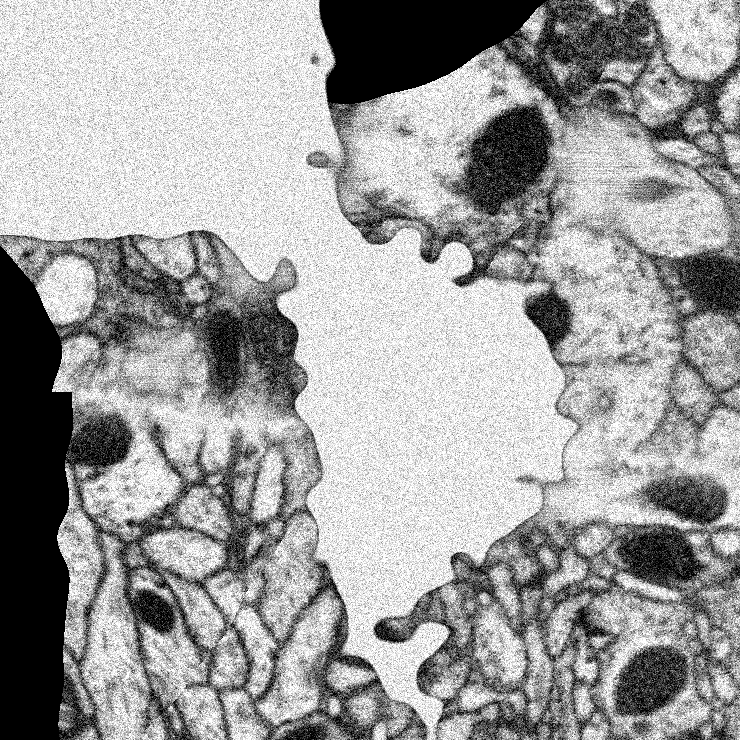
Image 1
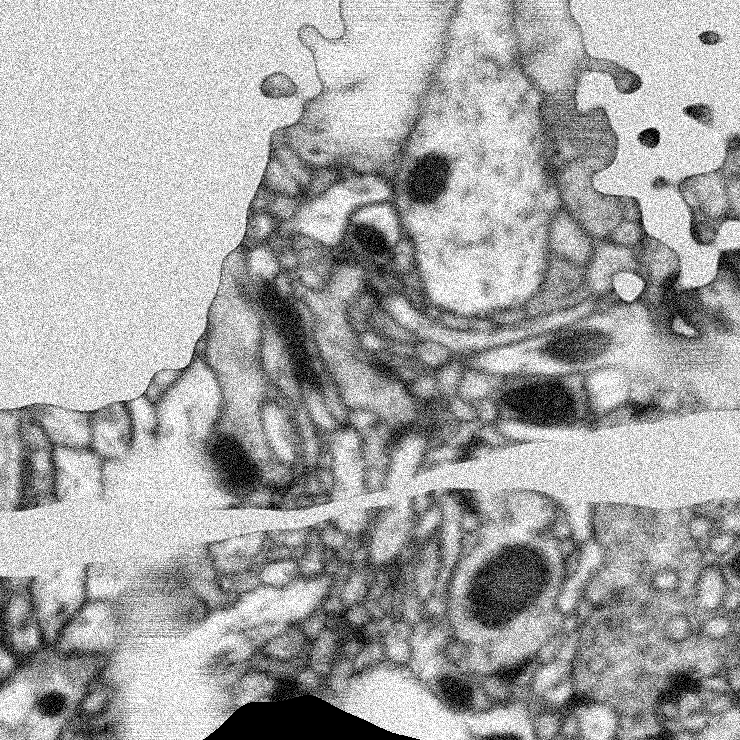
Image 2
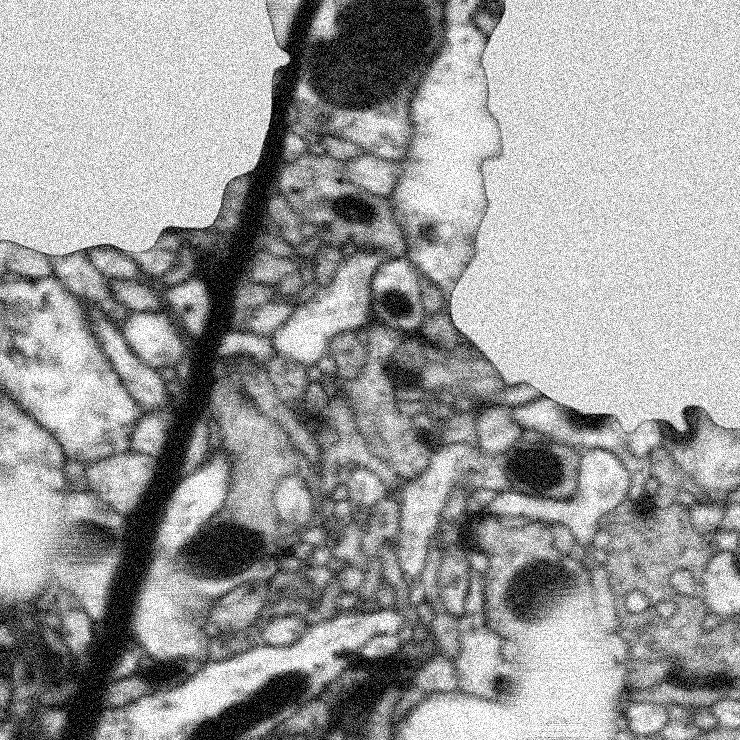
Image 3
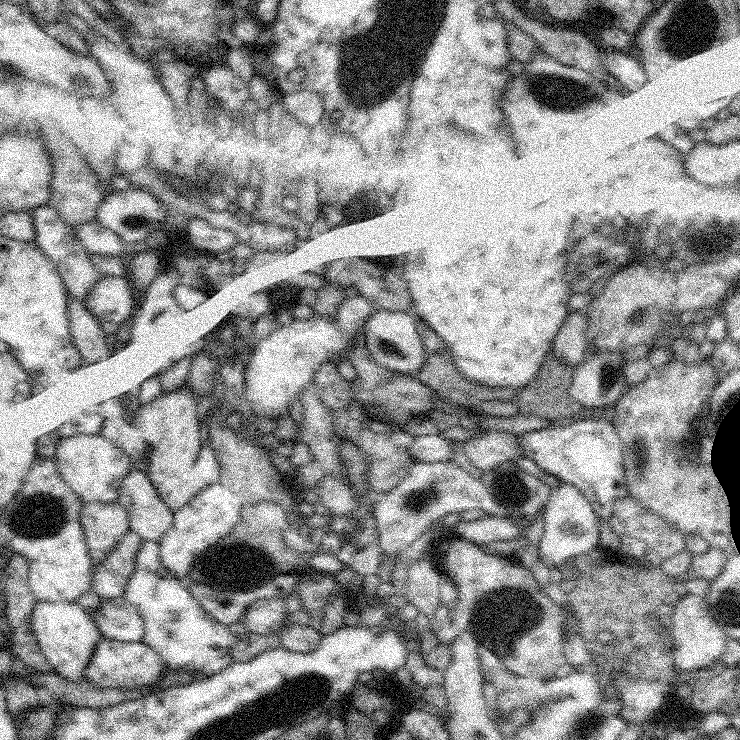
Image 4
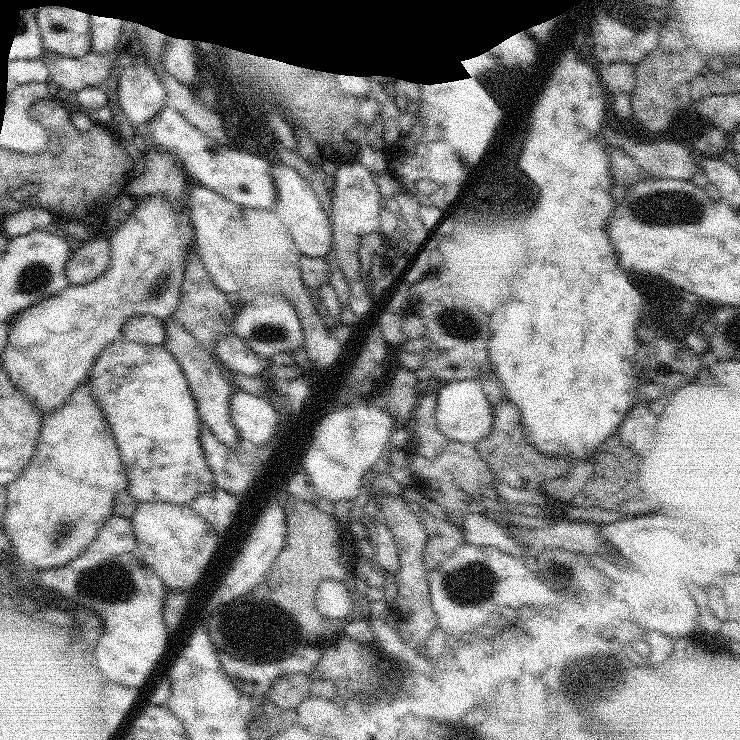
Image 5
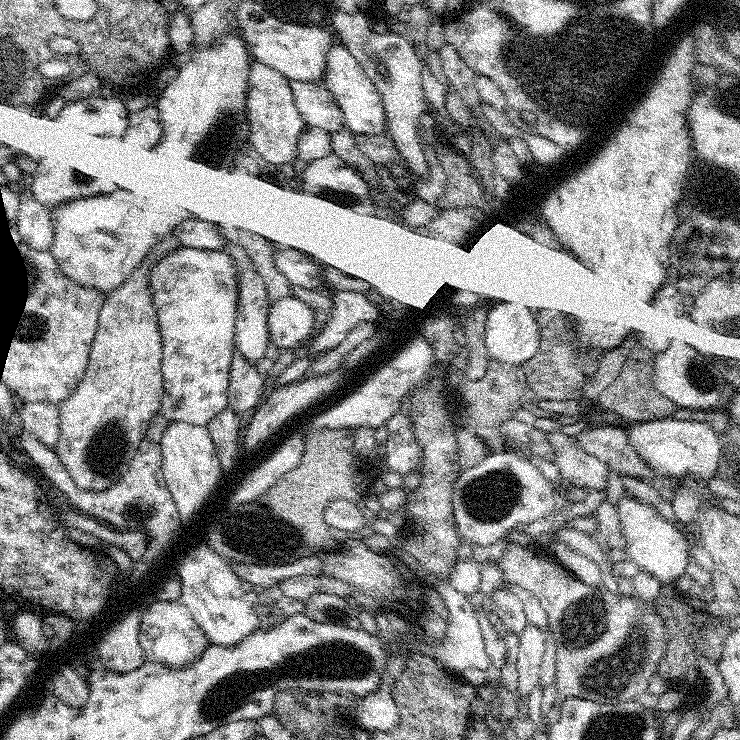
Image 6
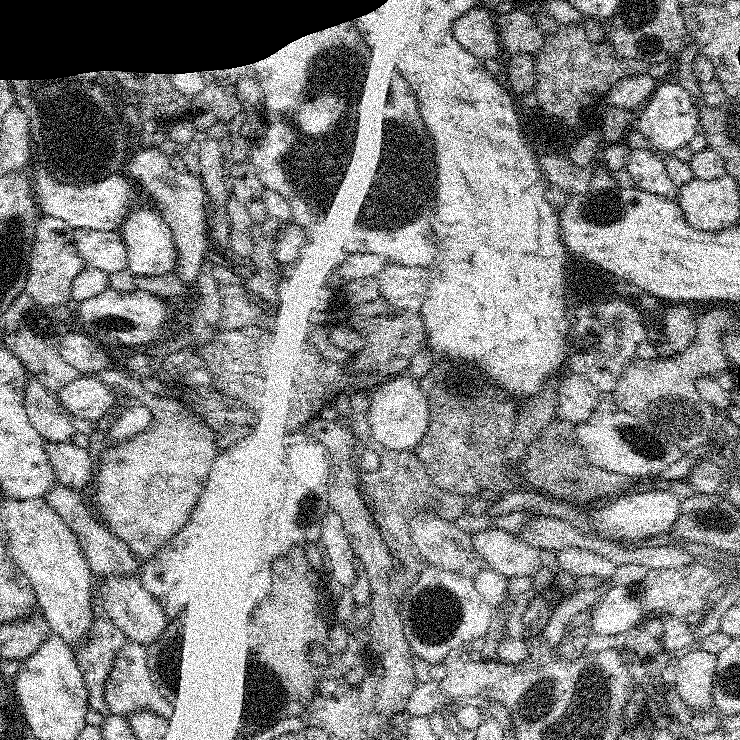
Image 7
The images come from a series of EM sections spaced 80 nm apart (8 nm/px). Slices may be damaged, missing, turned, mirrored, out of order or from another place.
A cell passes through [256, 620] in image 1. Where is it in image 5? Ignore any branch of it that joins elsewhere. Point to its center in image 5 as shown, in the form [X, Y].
[216, 717]

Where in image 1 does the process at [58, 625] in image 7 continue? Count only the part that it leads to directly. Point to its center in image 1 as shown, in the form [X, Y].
[192, 555]

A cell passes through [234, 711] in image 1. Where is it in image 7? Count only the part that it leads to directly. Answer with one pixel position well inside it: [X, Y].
[119, 737]

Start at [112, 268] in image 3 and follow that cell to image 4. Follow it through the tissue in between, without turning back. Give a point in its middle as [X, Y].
[97, 240]

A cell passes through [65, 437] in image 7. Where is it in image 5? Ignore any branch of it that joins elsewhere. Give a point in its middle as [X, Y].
[209, 387]

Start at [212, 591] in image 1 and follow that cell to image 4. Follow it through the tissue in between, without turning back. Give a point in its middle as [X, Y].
[148, 516]

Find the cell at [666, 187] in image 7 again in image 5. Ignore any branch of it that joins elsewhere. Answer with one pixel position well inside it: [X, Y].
[721, 176]

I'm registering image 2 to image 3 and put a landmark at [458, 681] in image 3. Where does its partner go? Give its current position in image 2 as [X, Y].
[413, 664]

